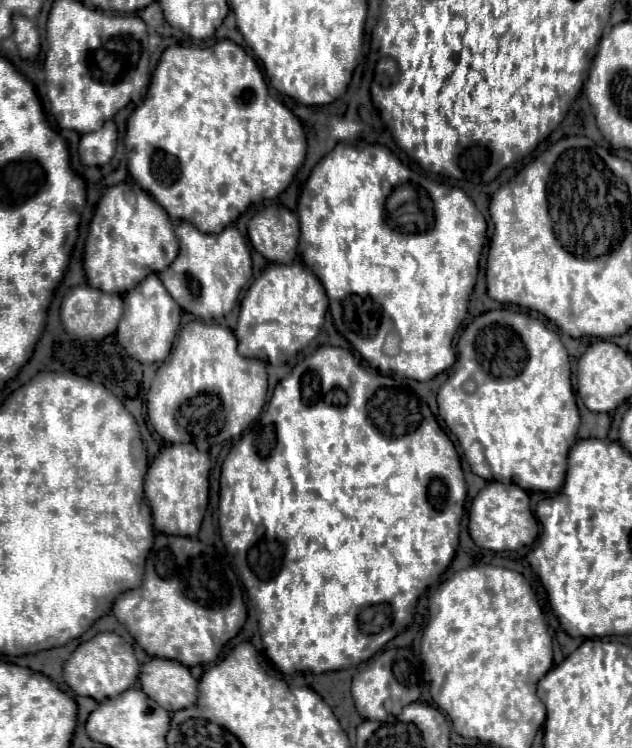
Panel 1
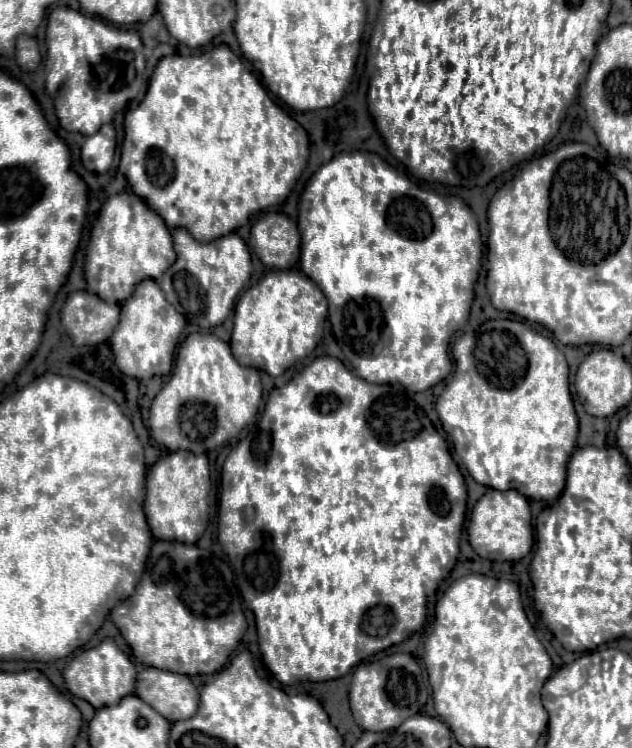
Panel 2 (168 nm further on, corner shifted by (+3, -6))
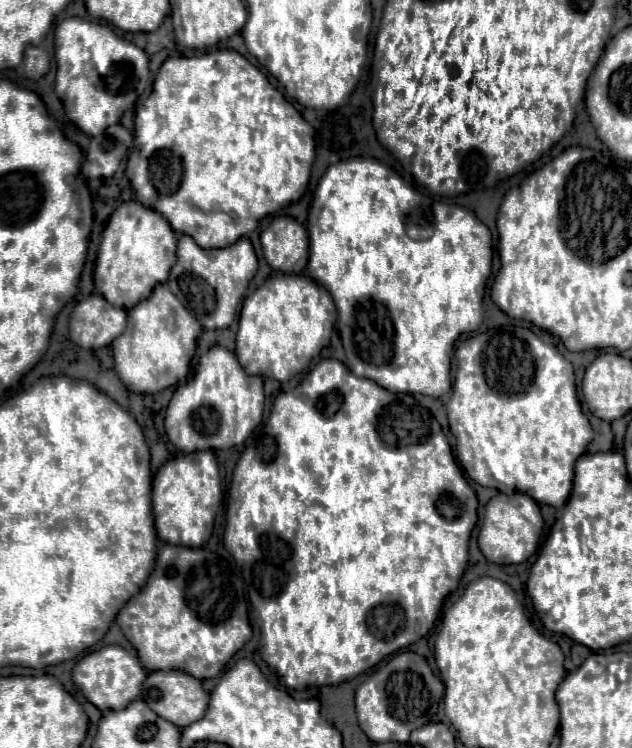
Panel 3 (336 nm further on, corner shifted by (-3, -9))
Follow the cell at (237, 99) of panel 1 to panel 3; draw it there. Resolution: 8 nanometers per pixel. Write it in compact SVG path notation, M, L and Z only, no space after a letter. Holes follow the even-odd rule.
M216 49L191 58L175 56L163 62L153 82L153 92L136 109L135 146L129 154L127 178L133 184L137 200L163 214L175 232L189 234L201 248L227 248L253 232L261 218L279 212L303 196L315 151L315 130L267 76L239 52ZM159 144L183 160L179 188L171 192L159 192L149 174L151 154L157 152Z

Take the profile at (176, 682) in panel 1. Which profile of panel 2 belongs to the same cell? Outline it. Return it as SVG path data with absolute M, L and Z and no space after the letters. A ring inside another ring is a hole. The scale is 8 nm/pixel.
M145 667L137 675L135 693L171 723L189 719L197 713L199 691L187 675Z

